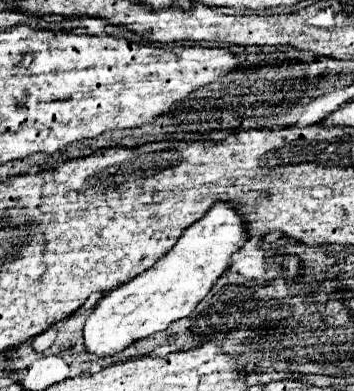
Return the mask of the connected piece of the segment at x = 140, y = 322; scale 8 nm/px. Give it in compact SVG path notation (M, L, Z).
M215 203L151 269L103 295L83 327L85 349L97 357L111 357L139 339L165 331L173 321L189 317L211 291L213 283L227 271L231 255L239 251L245 241L247 231L239 213L231 209L231 203Z

